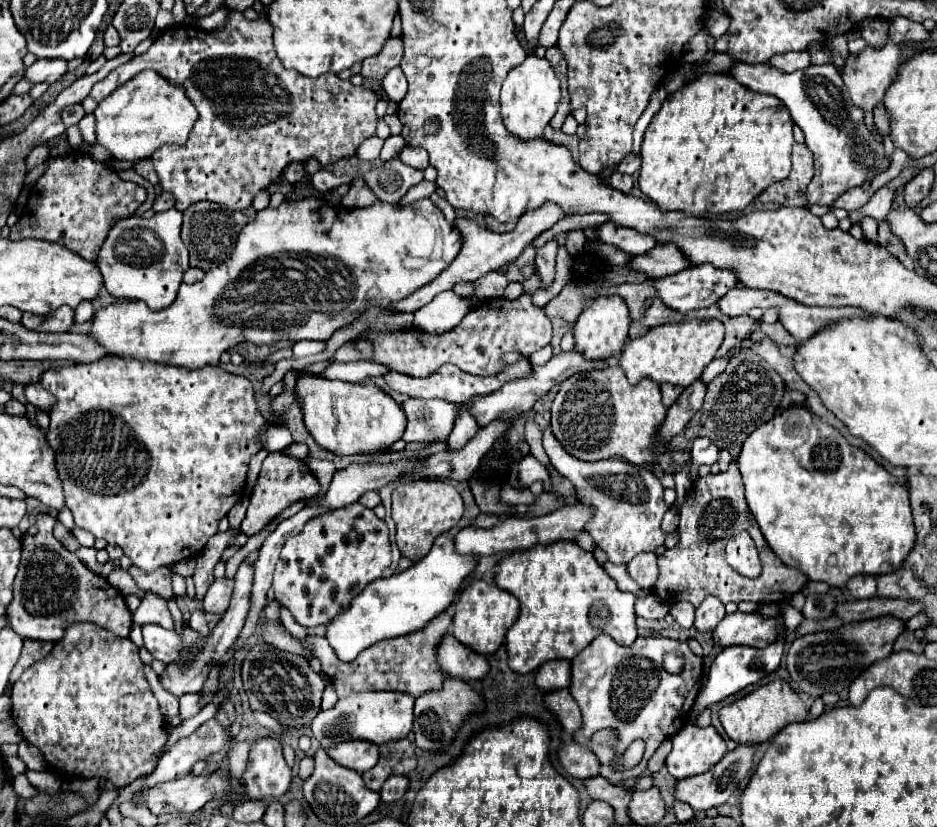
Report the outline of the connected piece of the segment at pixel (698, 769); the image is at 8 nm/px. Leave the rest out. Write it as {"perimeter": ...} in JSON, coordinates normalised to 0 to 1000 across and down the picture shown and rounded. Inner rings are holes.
{"perimeter":[[[731,877],[716,891],[716,896],[718,906],[712,913],[710,925],[720,942],[752,935],[776,911],[774,894],[759,877]]]}

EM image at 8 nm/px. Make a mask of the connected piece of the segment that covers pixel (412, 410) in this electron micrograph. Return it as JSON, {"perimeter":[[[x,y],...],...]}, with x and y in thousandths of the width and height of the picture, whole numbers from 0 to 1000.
{"perimeter":[[[434,482],[430,495],[434,502],[432,533],[473,533],[483,519],[490,492],[471,482]]]}

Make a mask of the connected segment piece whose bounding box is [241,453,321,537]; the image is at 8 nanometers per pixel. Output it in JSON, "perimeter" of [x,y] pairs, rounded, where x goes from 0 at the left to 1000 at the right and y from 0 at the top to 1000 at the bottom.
{"perimeter":[[[287,548],[285,555],[281,557],[281,562],[279,562],[274,586],[270,589],[268,608],[266,608],[264,623],[261,623],[259,632],[257,632],[257,642],[261,647],[266,647],[266,649],[276,644],[285,632],[289,632],[311,608],[334,603],[340,596],[340,591],[343,591],[340,582],[330,572],[330,567],[326,565],[323,557],[313,555],[308,550],[302,550],[302,548]]]}

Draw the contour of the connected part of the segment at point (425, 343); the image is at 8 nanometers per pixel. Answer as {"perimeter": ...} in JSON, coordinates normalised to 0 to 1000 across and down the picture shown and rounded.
{"perimeter":[[[558,354],[550,364],[515,364],[511,371],[501,376],[486,398],[473,405],[458,405],[454,400],[436,398],[422,403],[394,403],[394,407],[400,412],[400,439],[439,456],[456,456],[475,439],[483,439],[496,451],[518,456],[530,453],[539,444],[535,432],[543,424],[565,432],[567,427],[580,422],[588,412],[588,386],[580,378],[580,371],[573,371],[567,364],[567,354]]]}

